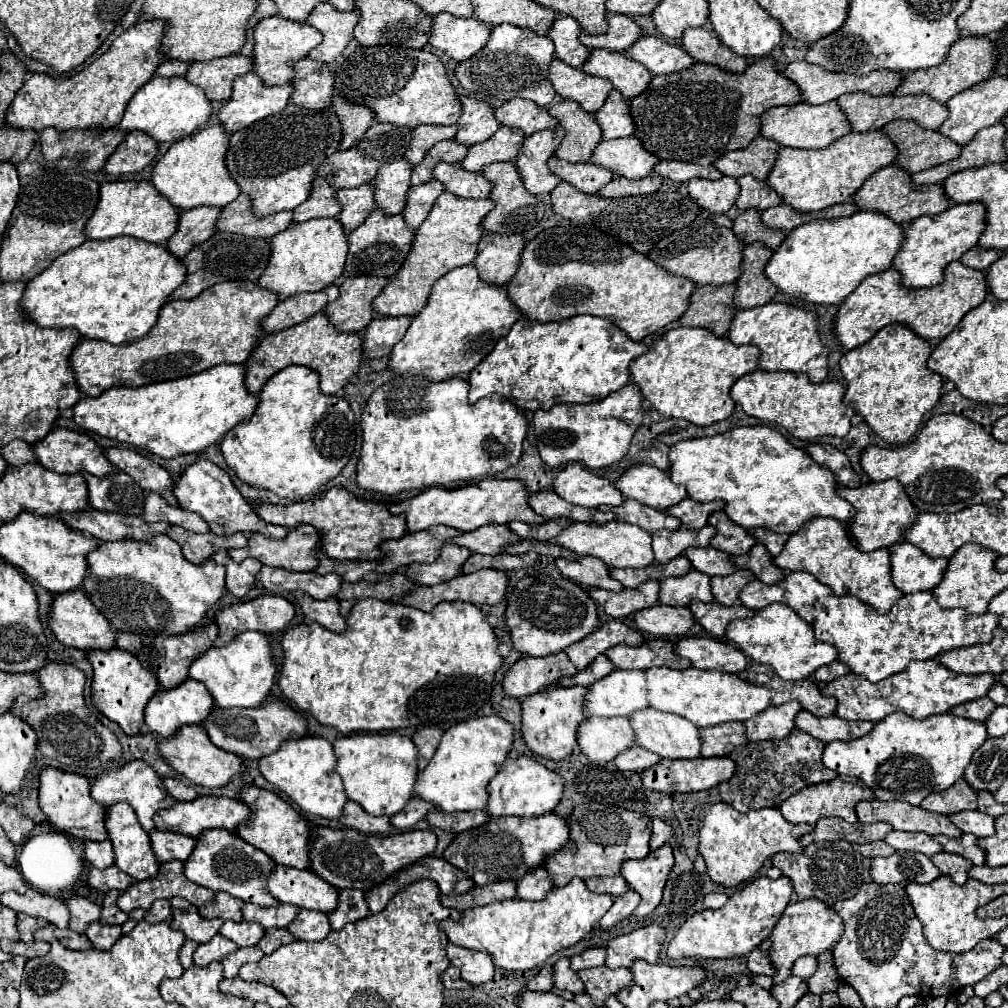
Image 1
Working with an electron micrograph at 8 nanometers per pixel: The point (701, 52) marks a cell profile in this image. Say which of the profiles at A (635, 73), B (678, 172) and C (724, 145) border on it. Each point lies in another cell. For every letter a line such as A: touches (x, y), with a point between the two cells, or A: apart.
A: apart
B: apart
C: touches (722, 67)

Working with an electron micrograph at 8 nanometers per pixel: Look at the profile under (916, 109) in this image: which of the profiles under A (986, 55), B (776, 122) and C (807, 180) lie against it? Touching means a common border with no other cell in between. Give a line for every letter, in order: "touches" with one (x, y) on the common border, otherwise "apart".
A: touches (921, 94)
B: touches (844, 113)
C: touches (867, 131)

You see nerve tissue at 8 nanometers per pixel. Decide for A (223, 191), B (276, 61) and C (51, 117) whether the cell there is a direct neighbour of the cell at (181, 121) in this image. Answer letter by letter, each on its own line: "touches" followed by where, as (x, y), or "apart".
A: touches (190, 133)
B: apart
C: touches (132, 97)

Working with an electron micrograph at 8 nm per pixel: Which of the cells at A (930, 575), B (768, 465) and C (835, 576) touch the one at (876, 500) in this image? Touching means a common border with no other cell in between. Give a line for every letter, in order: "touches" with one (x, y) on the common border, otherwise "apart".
A: touches (895, 543)
B: touches (847, 502)
C: touches (857, 547)

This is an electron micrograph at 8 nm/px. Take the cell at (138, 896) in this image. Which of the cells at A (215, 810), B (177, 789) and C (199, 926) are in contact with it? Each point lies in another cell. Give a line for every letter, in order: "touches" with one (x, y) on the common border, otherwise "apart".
A: apart
B: apart
C: touches (184, 899)

